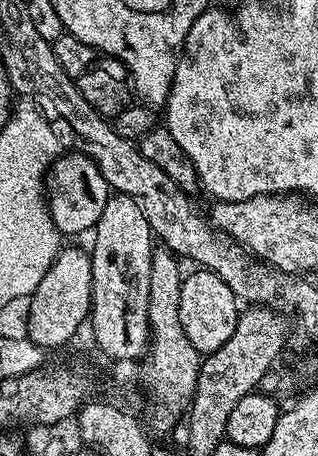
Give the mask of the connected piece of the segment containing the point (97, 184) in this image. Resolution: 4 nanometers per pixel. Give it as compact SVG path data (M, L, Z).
M79 151L61 152L48 169L46 178L46 196L48 210L62 235L68 233L84 233L95 230L98 219L102 219L102 211L110 196L106 179L102 179L102 171L84 153Z

